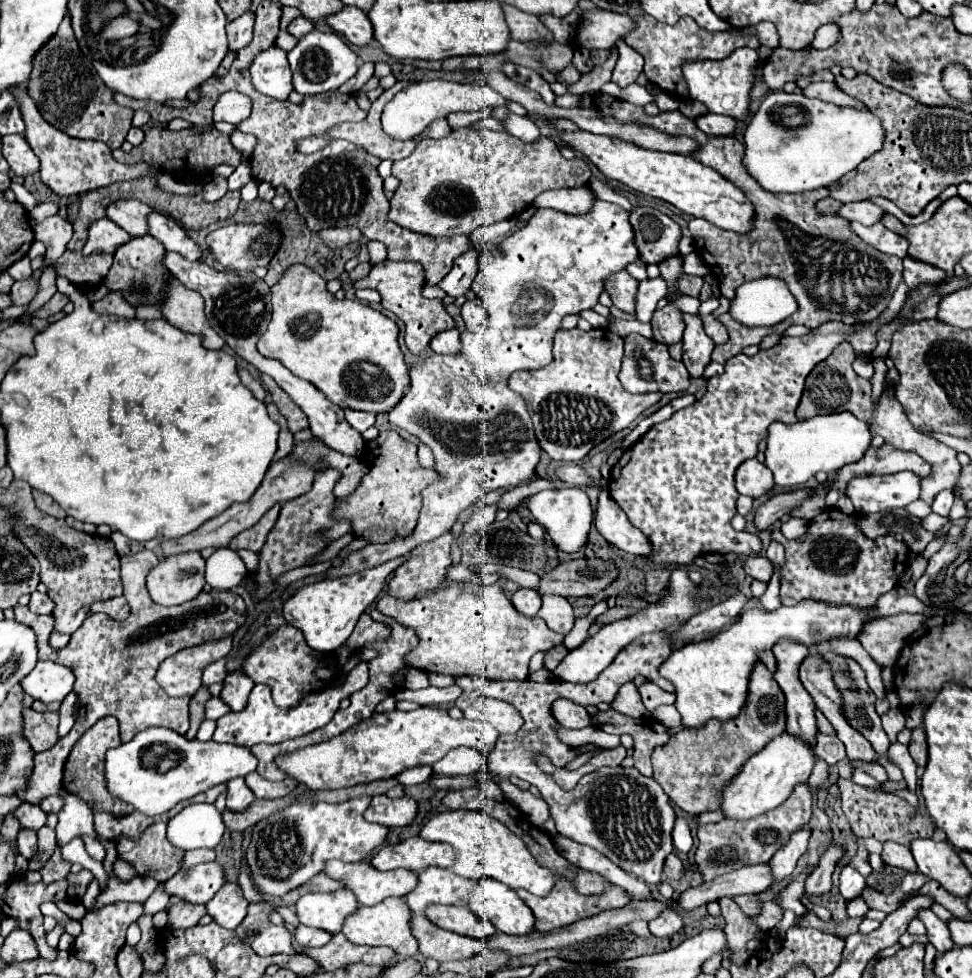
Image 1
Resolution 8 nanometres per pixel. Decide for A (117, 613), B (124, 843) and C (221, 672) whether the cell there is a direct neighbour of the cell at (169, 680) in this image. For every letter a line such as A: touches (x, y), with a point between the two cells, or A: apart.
A: apart
B: apart
C: touches (208, 665)

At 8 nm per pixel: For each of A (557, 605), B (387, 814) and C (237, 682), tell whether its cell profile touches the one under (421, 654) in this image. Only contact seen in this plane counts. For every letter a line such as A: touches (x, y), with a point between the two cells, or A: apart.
A: touches (548, 627)
B: apart
C: apart

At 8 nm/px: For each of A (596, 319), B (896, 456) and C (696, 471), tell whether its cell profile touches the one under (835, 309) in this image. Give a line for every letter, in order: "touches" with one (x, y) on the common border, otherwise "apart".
A: apart
B: apart
C: touches (833, 320)

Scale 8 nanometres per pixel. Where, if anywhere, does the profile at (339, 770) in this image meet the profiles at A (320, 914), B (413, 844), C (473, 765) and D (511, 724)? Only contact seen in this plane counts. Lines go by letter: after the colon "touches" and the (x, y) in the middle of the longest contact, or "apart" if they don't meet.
A: apart
B: apart
C: touches (458, 748)
D: touches (484, 721)

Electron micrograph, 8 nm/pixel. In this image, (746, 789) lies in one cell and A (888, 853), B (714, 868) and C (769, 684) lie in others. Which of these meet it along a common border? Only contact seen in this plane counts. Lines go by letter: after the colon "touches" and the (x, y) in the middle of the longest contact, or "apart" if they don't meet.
A: apart
B: touches (770, 809)
C: touches (763, 747)

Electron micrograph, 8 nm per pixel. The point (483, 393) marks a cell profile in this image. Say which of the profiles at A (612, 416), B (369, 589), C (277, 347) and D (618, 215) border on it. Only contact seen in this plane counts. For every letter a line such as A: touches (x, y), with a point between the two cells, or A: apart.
A: touches (528, 412)
B: touches (370, 567)
C: touches (404, 393)
D: touches (491, 380)

